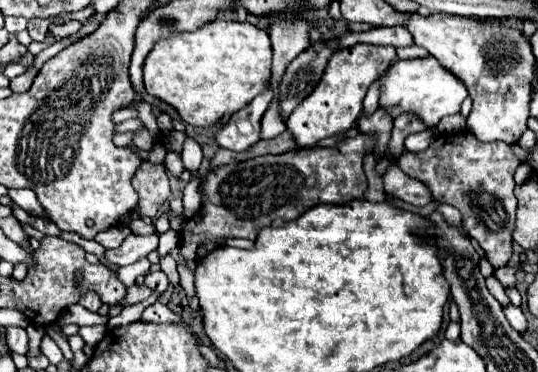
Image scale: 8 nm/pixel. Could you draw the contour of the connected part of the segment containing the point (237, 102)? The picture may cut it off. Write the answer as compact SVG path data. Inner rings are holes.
M217 18L217 22L209 22L209 26L203 26L201 30L179 34L177 38L167 38L165 42L153 46L149 58L145 58L143 84L151 96L171 104L179 112L183 122L191 126L215 126L225 114L231 116L239 112L255 96L267 92L271 78L269 74L271 74L269 34L249 22Z

